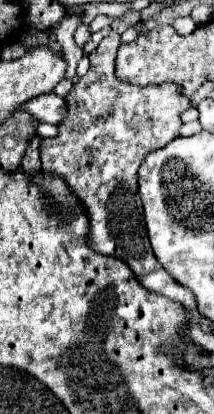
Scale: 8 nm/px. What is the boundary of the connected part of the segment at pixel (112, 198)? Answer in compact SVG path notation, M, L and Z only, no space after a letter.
M111 31L105 37L96 50L88 56L90 58L90 70L78 78L74 84L72 94L66 98L68 100L68 116L62 124L58 124L60 134L56 138L44 138L42 140L42 170L48 174L56 174L58 178L68 184L68 188L74 192L74 196L80 200L84 206L84 212L88 214L88 244L90 248L108 254L108 256L118 256L124 260L130 270L136 274L140 284L156 294L162 294L170 300L176 300L188 310L196 310L196 296L176 284L176 280L162 268L162 264L156 260L150 240L144 228L144 216L142 216L142 204L138 196L138 168L142 160L148 156L148 152L162 148L170 140L178 136L180 128L180 112L190 108L190 100L180 94L180 88L174 84L162 84L162 86L132 86L132 84L120 82L115 76L115 59L117 50L121 44L120 34Z

